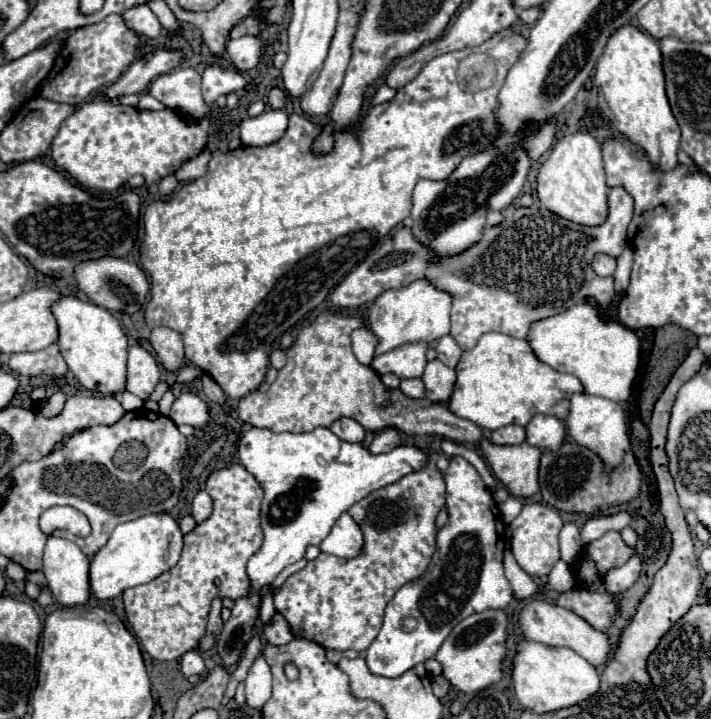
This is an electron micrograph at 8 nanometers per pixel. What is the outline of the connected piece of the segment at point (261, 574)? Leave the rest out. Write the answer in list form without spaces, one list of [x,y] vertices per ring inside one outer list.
[[[253,427],[243,435],[243,439],[239,443],[239,459],[241,459],[241,465],[249,473],[255,475],[255,479],[261,483],[261,487],[265,491],[265,499],[261,505],[261,527],[263,527],[265,539],[263,539],[261,549],[247,563],[247,575],[251,579],[251,595],[235,601],[231,619],[225,623],[225,627],[217,639],[217,651],[219,651],[221,663],[225,667],[233,667],[239,661],[245,645],[251,639],[253,625],[259,619],[259,589],[263,585],[271,583],[287,565],[303,559],[305,549],[309,545],[321,545],[321,541],[329,535],[329,531],[335,525],[335,521],[339,519],[339,515],[345,513],[353,503],[365,499],[371,491],[381,489],[389,483],[395,483],[403,475],[421,469],[427,455],[423,453],[423,449],[419,449],[415,445],[401,445],[389,453],[375,455],[363,443],[341,441],[327,427],[317,427],[309,433],[273,433],[269,429]]]

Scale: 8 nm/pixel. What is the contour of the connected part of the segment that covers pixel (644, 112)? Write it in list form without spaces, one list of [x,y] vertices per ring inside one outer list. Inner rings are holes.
[[[625,25],[617,29],[597,61],[594,84],[598,89],[600,112],[608,117],[613,129],[621,133],[631,145],[643,149],[643,157],[657,171],[671,171],[677,163],[681,131],[667,103],[663,79],[663,55],[657,39]]]

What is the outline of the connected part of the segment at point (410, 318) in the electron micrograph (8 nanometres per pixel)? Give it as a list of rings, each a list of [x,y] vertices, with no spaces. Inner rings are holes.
[[[413,281],[403,289],[385,291],[369,309],[369,329],[379,339],[375,345],[375,355],[383,355],[405,343],[433,343],[441,339],[449,333],[449,311],[451,297],[437,291],[427,281]]]

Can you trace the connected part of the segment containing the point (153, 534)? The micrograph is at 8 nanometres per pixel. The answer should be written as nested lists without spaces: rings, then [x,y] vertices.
[[[151,513],[127,523],[121,523],[111,533],[107,545],[95,553],[91,561],[91,593],[97,599],[111,599],[121,595],[125,589],[149,583],[161,573],[169,571],[181,555],[183,533],[177,521],[169,513]]]

